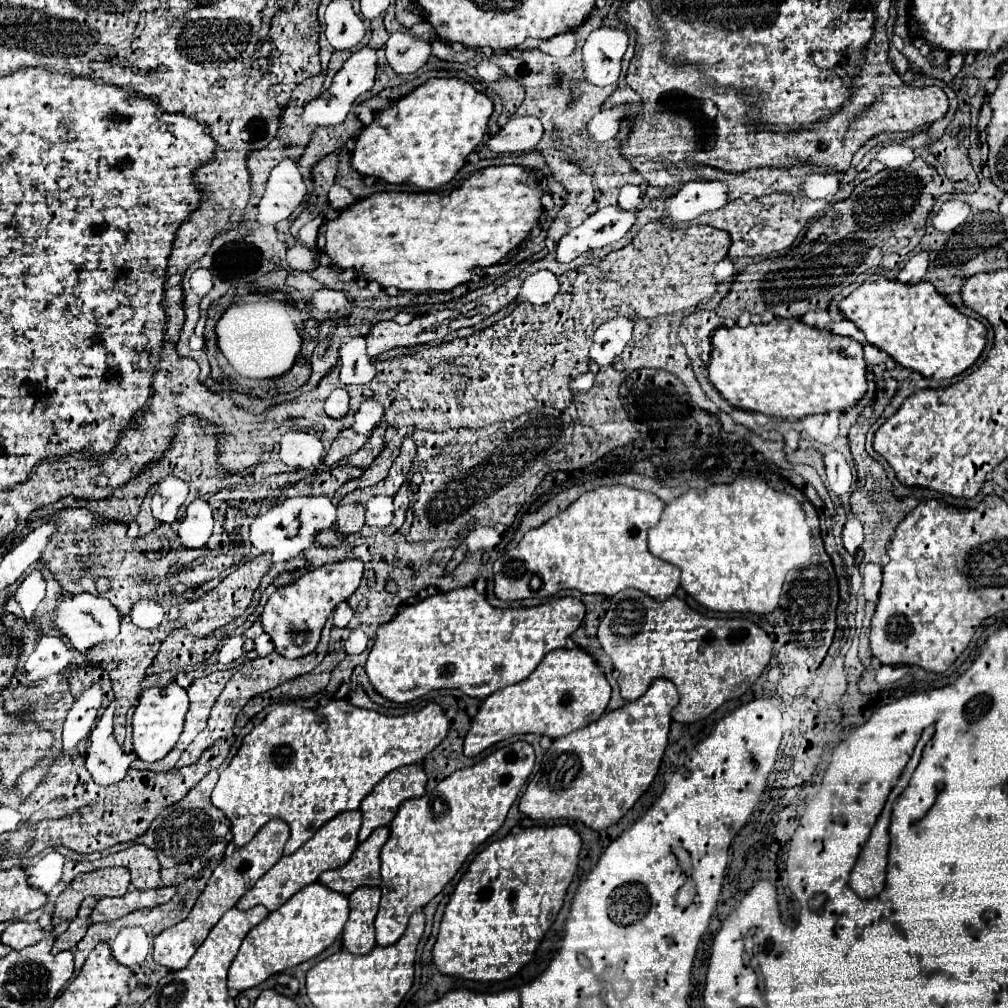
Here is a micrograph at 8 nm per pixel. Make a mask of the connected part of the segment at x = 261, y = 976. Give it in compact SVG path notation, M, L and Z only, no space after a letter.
M313 882L291 896L285 906L271 912L267 920L255 926L243 940L239 954L235 956L229 968L227 986L231 990L249 990L265 982L269 976L279 974L291 966L307 962L329 948L335 938L343 932L343 926L349 916L347 896L325 888L319 882Z

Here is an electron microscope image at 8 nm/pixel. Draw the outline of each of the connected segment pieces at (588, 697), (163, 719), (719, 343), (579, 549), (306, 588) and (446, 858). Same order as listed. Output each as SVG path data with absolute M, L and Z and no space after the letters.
M579 648L549 652L537 670L523 682L507 686L483 700L465 736L465 756L473 758L489 746L517 734L539 734L551 740L579 730L605 712L611 686L597 662Z
M169 682L167 686L145 688L133 712L133 752L143 762L155 762L165 758L177 744L179 734L183 732L187 710L189 710L189 696L177 682Z
M775 320L771 324L749 324L747 328L719 328L713 334L713 352L707 372L709 382L731 406L785 420L801 420L811 414L843 412L855 406L867 392L863 346L829 330L811 328L801 320Z
M601 486L581 494L565 512L529 530L517 548L511 548L495 560L495 596L505 602L515 602L525 598L547 598L567 588L583 594L603 594L607 598L625 588L637 588L659 602L673 596L679 586L679 568L659 560L647 550L647 532L659 522L663 508L665 502L657 496L627 486Z
M341 560L323 564L303 574L293 584L277 588L269 596L261 614L263 630L271 636L275 650L291 660L311 654L319 644L319 636L327 618L331 616L331 612L337 608L339 602L345 602L359 588L361 576L363 576L361 560Z
M513 742L509 746L503 746L489 754L485 760L471 768L463 768L459 772L453 772L453 776L447 776L443 782L437 784L437 788L421 798L405 800L393 818L389 830L389 840L381 850L381 904L375 918L375 932L377 932L377 944L379 946L391 946L395 944L409 922L409 916L415 910L425 908L441 890L453 880L457 870L463 866L467 856L483 844L489 836L493 836L505 822L505 816L515 802L515 798L521 792L521 786L527 782L531 770L535 764L535 754L531 744L527 742Z

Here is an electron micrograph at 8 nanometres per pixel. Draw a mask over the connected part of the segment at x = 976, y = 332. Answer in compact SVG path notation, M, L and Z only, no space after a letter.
M875 274L841 302L841 312L865 334L869 344L887 352L903 368L933 380L953 378L965 372L987 344L987 328L959 314L931 282L909 286Z

